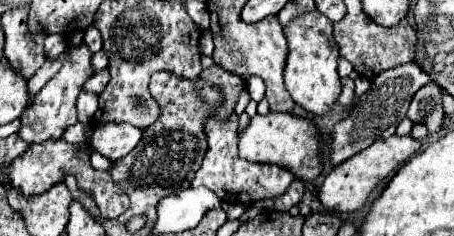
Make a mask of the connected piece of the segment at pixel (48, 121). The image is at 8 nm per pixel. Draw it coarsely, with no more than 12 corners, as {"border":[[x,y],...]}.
{"border":[[84,42],[20,118],[26,142],[60,138],[94,74]]}

